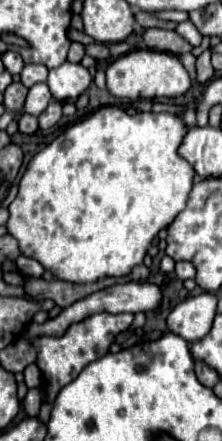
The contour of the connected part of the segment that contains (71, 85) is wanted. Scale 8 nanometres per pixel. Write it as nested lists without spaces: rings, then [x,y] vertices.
[[[65,61],[59,69],[49,71],[47,85],[55,99],[59,101],[77,101],[83,91],[91,85],[93,77],[81,63]]]

